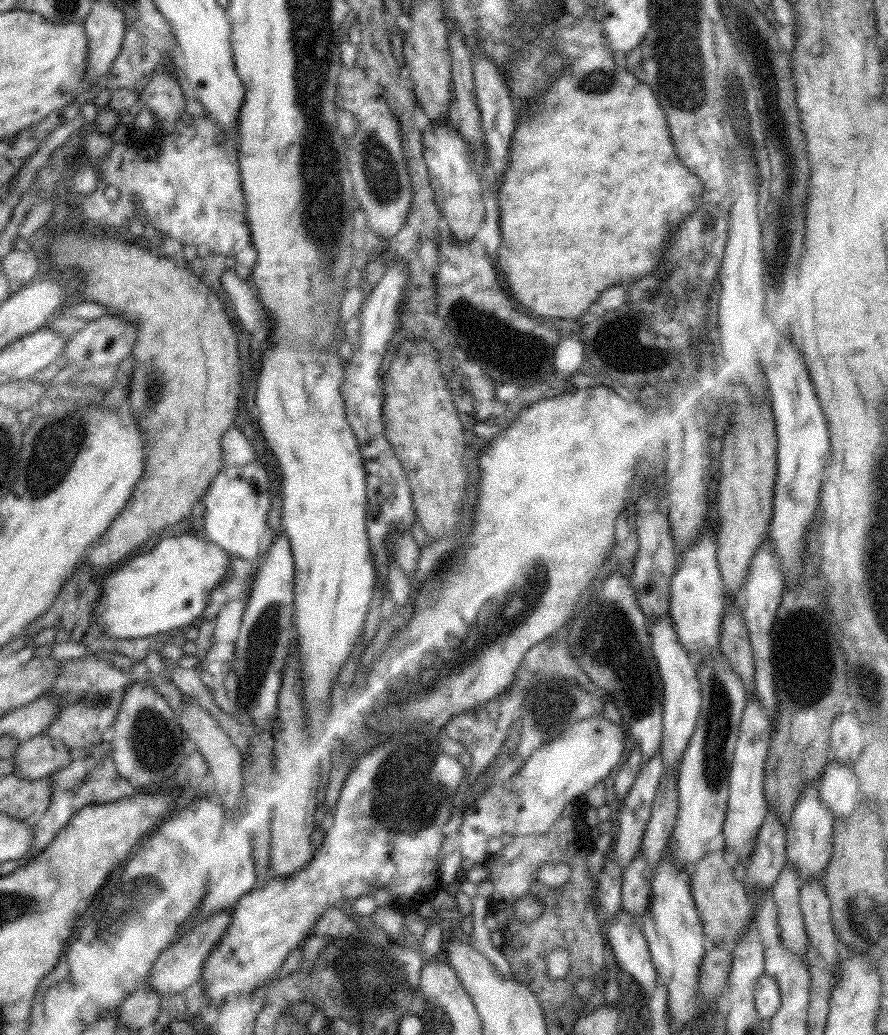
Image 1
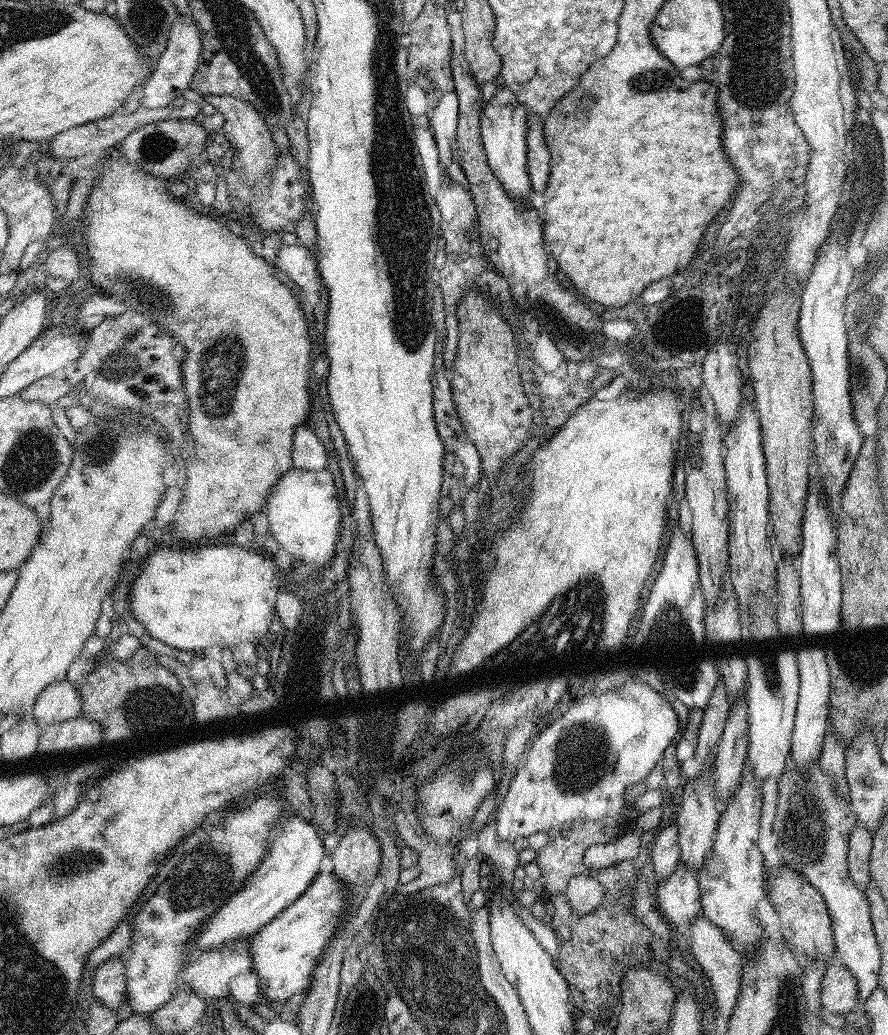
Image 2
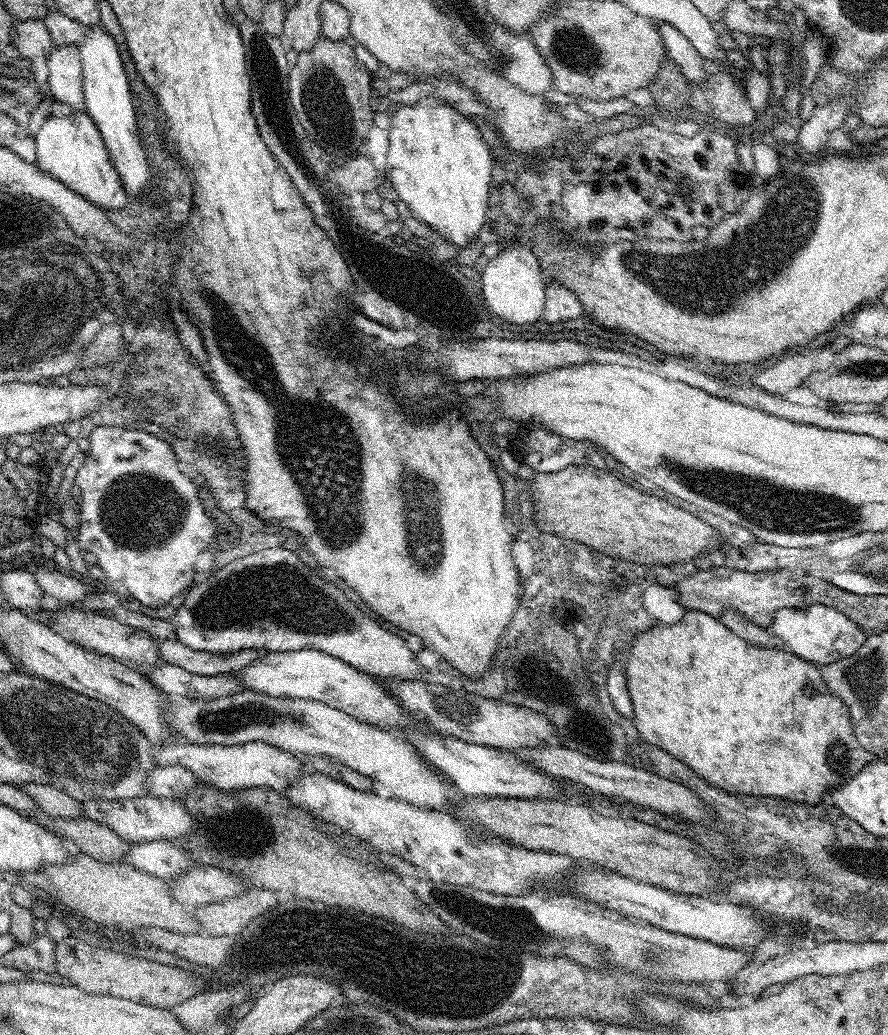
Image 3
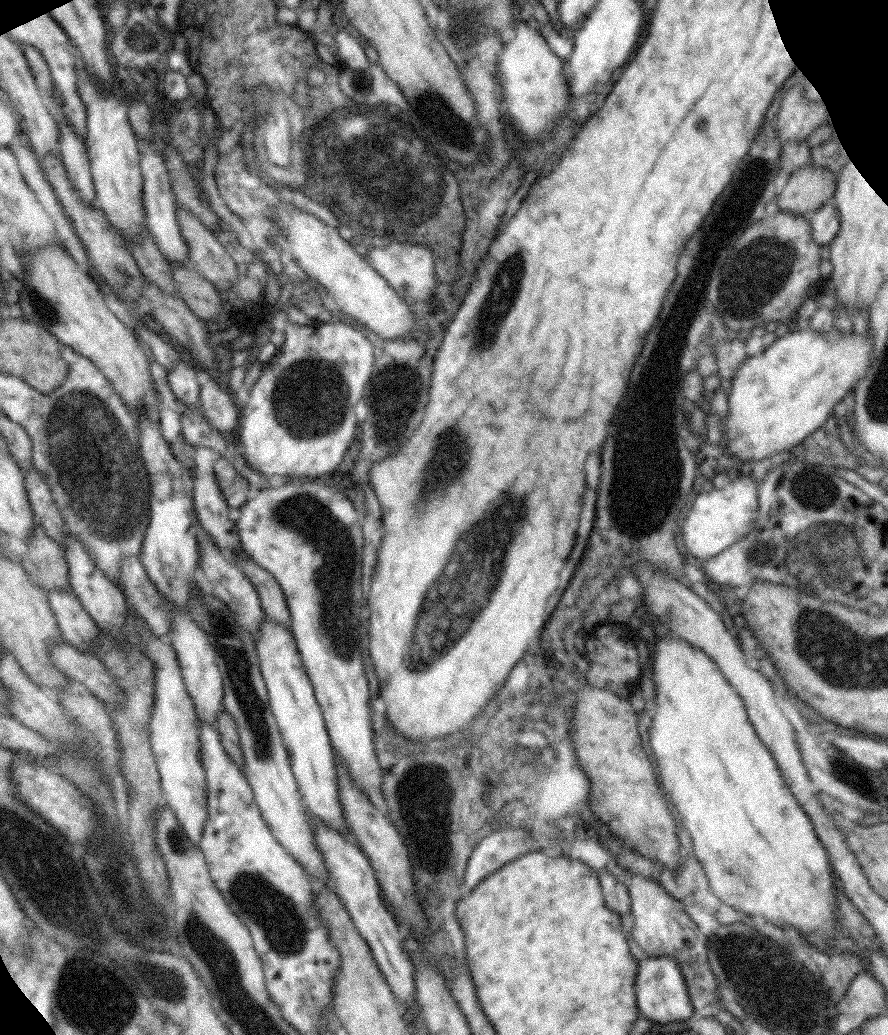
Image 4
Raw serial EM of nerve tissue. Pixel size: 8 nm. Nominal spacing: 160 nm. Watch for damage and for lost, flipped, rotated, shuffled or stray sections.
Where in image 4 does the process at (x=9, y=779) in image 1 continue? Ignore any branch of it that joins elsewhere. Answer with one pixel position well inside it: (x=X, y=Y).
(x=795, y=117)

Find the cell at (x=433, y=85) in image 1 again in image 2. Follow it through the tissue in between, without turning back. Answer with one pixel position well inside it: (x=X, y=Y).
(x=478, y=21)

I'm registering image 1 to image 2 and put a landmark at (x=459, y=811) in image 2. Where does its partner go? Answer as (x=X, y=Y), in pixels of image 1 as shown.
(x=398, y=827)

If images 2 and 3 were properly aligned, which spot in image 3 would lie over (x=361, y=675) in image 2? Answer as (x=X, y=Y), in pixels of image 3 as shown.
(x=389, y=334)

